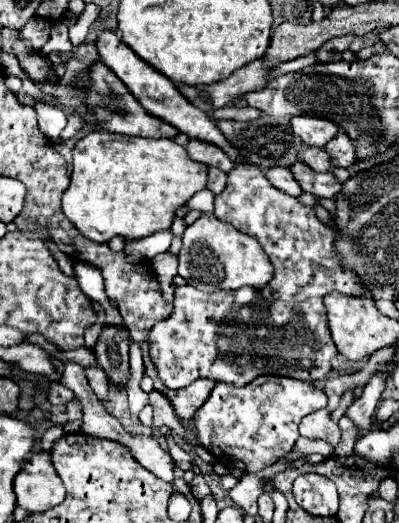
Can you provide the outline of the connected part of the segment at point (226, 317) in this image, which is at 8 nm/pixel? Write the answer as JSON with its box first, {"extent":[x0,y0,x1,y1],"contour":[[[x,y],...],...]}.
{"extent":[150,162,362,390],"contour":[[[236,162],[234,168],[232,168],[232,172],[228,172],[226,188],[214,198],[214,216],[220,218],[220,220],[224,220],[224,222],[228,222],[228,224],[232,224],[238,232],[242,232],[242,234],[246,234],[246,236],[258,240],[260,246],[264,248],[264,252],[268,254],[268,258],[272,260],[274,276],[272,276],[272,280],[270,280],[264,288],[258,288],[258,290],[244,286],[244,288],[238,288],[238,290],[232,290],[232,292],[212,292],[212,294],[208,294],[208,292],[200,292],[198,288],[192,288],[190,284],[178,286],[176,292],[174,292],[176,298],[174,298],[174,312],[172,312],[172,316],[168,316],[166,320],[160,320],[160,322],[150,330],[150,358],[152,358],[152,362],[154,362],[156,368],[158,368],[160,380],[162,380],[168,388],[172,388],[172,390],[174,390],[174,388],[184,388],[184,386],[188,386],[190,382],[194,382],[196,378],[210,378],[210,380],[214,380],[214,382],[226,382],[226,384],[230,384],[230,386],[244,386],[244,384],[250,384],[254,378],[258,378],[258,376],[262,376],[262,374],[288,376],[288,378],[306,380],[306,382],[312,382],[312,384],[318,382],[318,380],[324,380],[324,378],[332,372],[332,364],[330,364],[330,362],[332,362],[334,356],[338,356],[338,350],[336,350],[336,344],[330,340],[330,332],[328,332],[328,326],[326,326],[326,308],[324,308],[324,304],[322,304],[322,298],[324,298],[328,292],[334,292],[334,290],[336,290],[336,292],[342,292],[342,294],[352,294],[352,296],[360,296],[360,294],[362,294],[362,292],[360,292],[360,290],[362,290],[362,288],[360,288],[360,280],[358,280],[350,270],[344,272],[344,268],[342,268],[340,262],[338,262],[338,256],[336,256],[334,246],[332,246],[332,242],[334,242],[334,238],[336,238],[336,232],[334,232],[332,228],[328,228],[326,224],[322,224],[322,222],[316,218],[316,214],[312,212],[312,208],[302,206],[296,198],[292,198],[292,196],[288,196],[288,194],[276,190],[276,188],[266,180],[264,172],[262,172],[260,168],[248,164],[248,162]]]}

